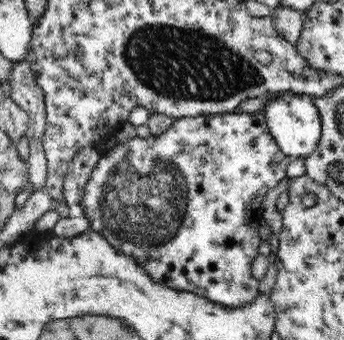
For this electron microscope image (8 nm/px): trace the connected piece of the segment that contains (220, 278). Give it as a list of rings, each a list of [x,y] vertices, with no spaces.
[[[261,109],[255,113],[225,113],[218,115],[202,114],[196,117],[181,117],[178,121],[162,133],[162,135],[151,135],[148,138],[139,136],[130,139],[128,145],[120,144],[116,149],[102,156],[95,168],[92,170],[92,179],[84,187],[82,205],[86,209],[86,217],[90,217],[90,231],[100,233],[110,246],[119,253],[132,256],[137,265],[140,265],[156,281],[166,287],[195,293],[199,297],[208,299],[213,303],[228,308],[238,308],[255,301],[260,294],[258,292],[258,280],[251,273],[254,259],[260,254],[259,247],[262,238],[259,237],[258,222],[262,216],[262,204],[264,196],[276,187],[276,184],[286,177],[286,166],[290,157],[284,155],[276,141],[267,128],[266,116]]]

